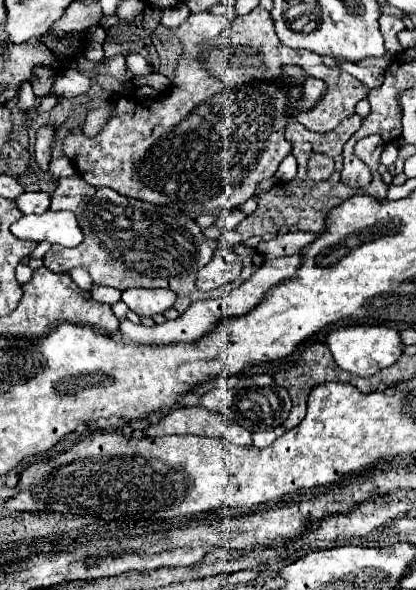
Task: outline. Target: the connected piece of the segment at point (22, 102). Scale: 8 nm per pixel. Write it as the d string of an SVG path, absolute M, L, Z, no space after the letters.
M23 85L21 87L21 91L19 91L19 103L17 103L17 107L19 107L19 111L23 111L23 113L27 113L27 111L31 111L33 107L35 107L35 93L33 93L33 89L31 89L31 85Z

